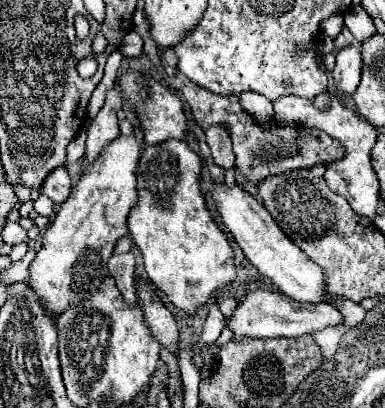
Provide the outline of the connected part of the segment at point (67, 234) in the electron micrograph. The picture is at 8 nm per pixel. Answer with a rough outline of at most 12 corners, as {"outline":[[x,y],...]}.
{"outline":[[138,123],[58,207],[26,281],[54,317],[108,277],[136,205]]}

